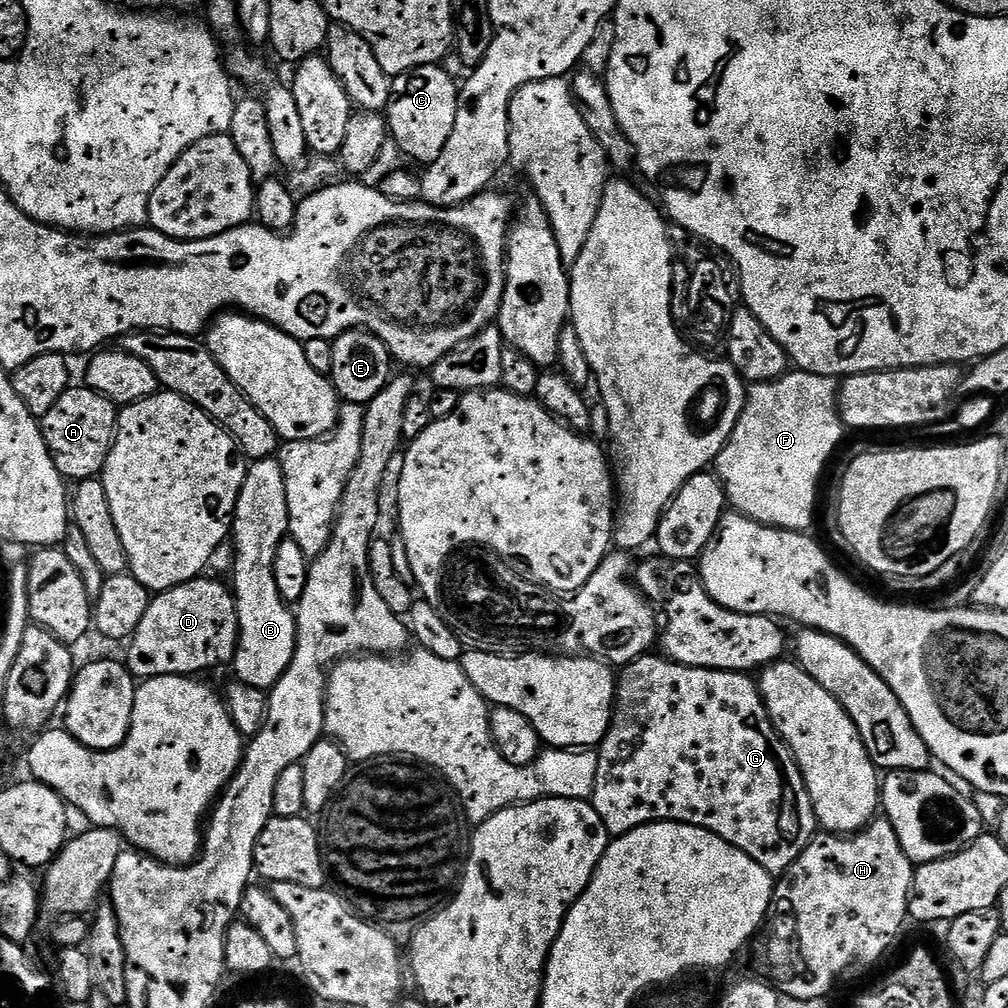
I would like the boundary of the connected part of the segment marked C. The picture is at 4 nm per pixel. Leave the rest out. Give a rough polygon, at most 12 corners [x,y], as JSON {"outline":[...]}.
{"outline":[[440,64],[395,77],[391,139],[420,166],[454,130],[458,84]]}

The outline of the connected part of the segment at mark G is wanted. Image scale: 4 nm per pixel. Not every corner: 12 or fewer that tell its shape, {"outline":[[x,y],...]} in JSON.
{"outline":[[623,665],[590,797],[787,873],[816,811],[757,681]]}

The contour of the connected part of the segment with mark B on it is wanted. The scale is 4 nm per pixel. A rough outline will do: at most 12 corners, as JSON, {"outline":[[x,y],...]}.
{"outline":[[277,457],[249,465],[233,516],[239,679],[274,684],[297,646],[278,546],[289,504]]}

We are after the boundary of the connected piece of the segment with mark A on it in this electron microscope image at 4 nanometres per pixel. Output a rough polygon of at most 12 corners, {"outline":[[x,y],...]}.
{"outline":[[68,387],[42,417],[56,469],[103,473],[118,427],[112,397]]}

